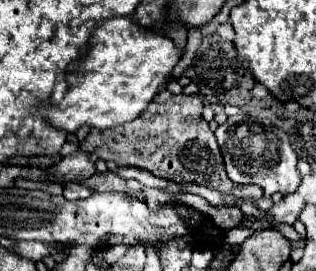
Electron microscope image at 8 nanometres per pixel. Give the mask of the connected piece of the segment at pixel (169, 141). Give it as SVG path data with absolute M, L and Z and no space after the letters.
M163 88L139 118L123 126L109 130L91 128L87 138L81 142L81 150L97 154L101 160L111 160L119 166L135 166L151 172L153 176L173 180L173 182L195 182L219 190L223 194L233 194L237 198L263 198L259 186L237 186L227 178L223 156L219 152L215 134L201 116L203 102L199 96L173 96Z

